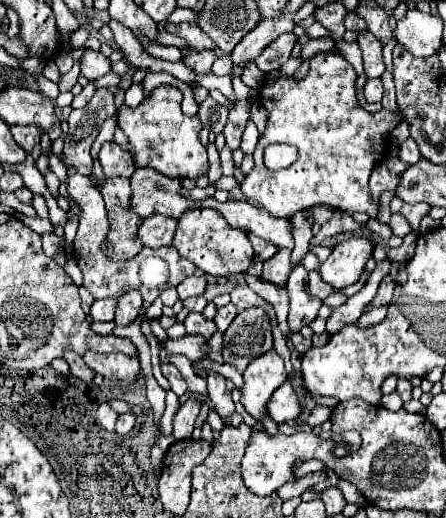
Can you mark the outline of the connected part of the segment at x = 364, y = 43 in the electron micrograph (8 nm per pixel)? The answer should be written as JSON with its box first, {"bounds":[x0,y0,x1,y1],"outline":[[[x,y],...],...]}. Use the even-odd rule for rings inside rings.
{"bounds":[357,31,385,77],"outline":[[[361,31],[357,37],[357,43],[361,45],[363,51],[363,65],[365,65],[365,75],[371,77],[381,77],[385,71],[383,63],[383,43],[371,33],[371,31]]]}

